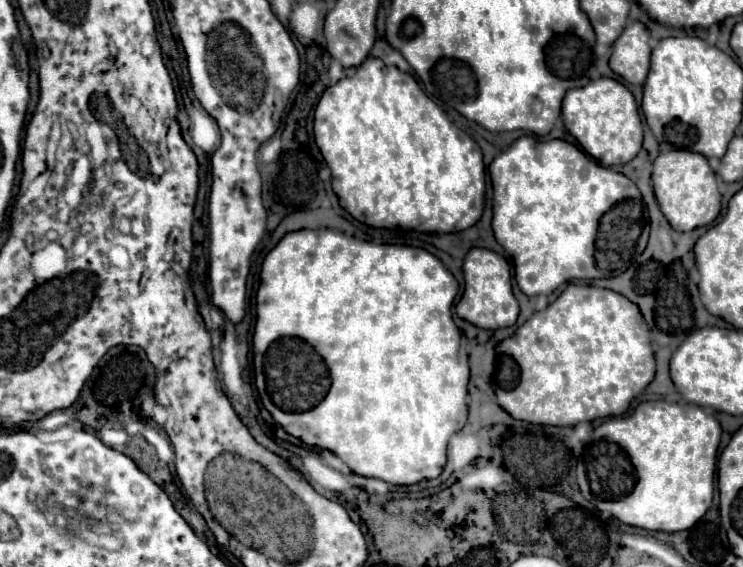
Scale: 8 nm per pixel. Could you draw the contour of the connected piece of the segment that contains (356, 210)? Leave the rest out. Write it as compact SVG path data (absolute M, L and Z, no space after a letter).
M368 57L358 69L354 77L344 77L336 85L328 87L324 95L320 97L316 111L314 111L314 139L320 147L320 153L331 171L332 189L338 199L339 205L359 223L352 223L358 229L364 231L367 227L378 229L406 229L406 231L426 231L426 233L446 234L460 232L477 223L486 206L490 206L485 198L486 167L482 161L482 151L478 143L468 137L464 131L460 131L448 115L420 89L416 79L408 73L402 73L394 65L384 65L382 59Z

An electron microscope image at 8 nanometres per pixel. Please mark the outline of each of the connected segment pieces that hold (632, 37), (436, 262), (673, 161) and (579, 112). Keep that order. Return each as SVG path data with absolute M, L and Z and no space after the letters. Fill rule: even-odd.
M640 21L626 25L624 33L614 43L614 51L610 57L610 69L622 79L626 79L628 83L642 85L650 69L648 39L650 39L650 33Z
M300 229L286 233L280 239L280 243L266 255L260 271L260 286L256 293L258 315L252 337L256 389L258 393L268 393L268 397L272 397L272 401L276 401L280 409L272 405L272 401L268 399L264 401L264 407L290 435L302 439L306 445L336 453L358 475L376 477L392 485L412 485L422 479L438 477L446 465L448 439L452 437L452 433L456 433L466 425L466 417L468 417L470 369L468 355L464 351L466 343L462 341L462 331L456 327L452 317L452 305L456 293L458 293L458 281L454 279L454 275L442 265L440 259L436 259L432 253L424 249L408 245L373 243L334 229L318 229L318 231ZM256 353L264 353L264 357L256 361Z
M668 151L654 159L652 183L656 201L676 231L692 231L702 225L710 225L720 213L720 193L716 175L708 165L708 159L692 151Z
M600 77L586 87L570 89L562 103L562 119L568 133L582 145L582 149L606 167L624 165L642 149L642 121L634 95L616 79Z

